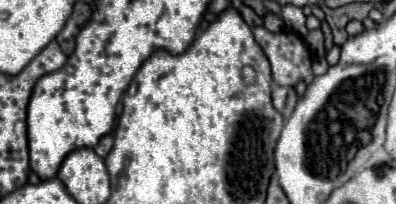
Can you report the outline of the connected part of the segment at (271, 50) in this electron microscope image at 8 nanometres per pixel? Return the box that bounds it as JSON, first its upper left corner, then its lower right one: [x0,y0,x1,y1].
[253,26,313,86]

